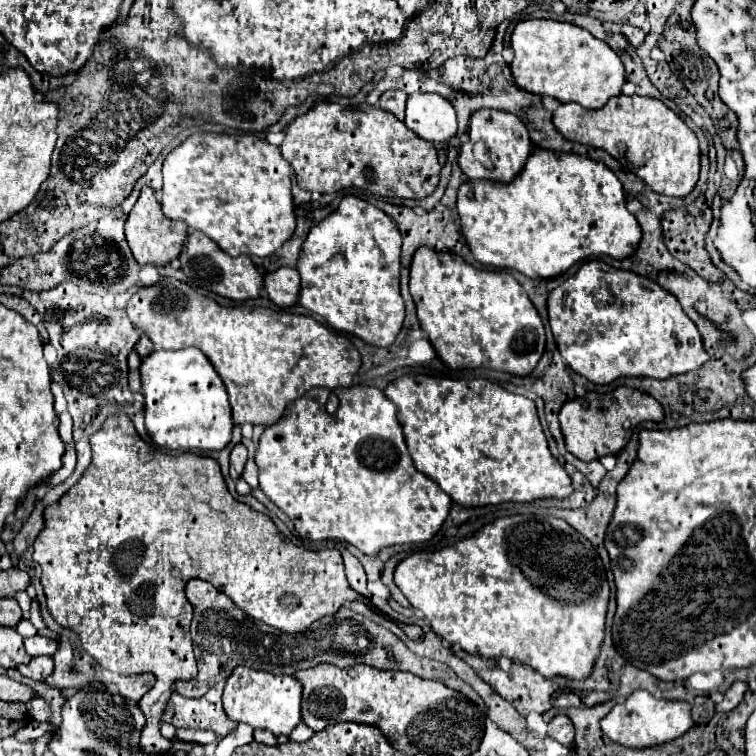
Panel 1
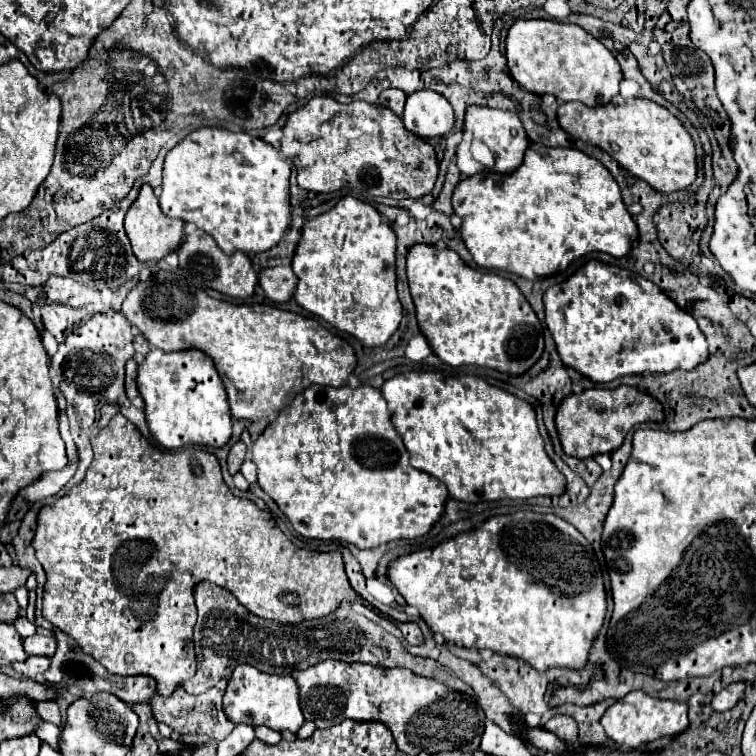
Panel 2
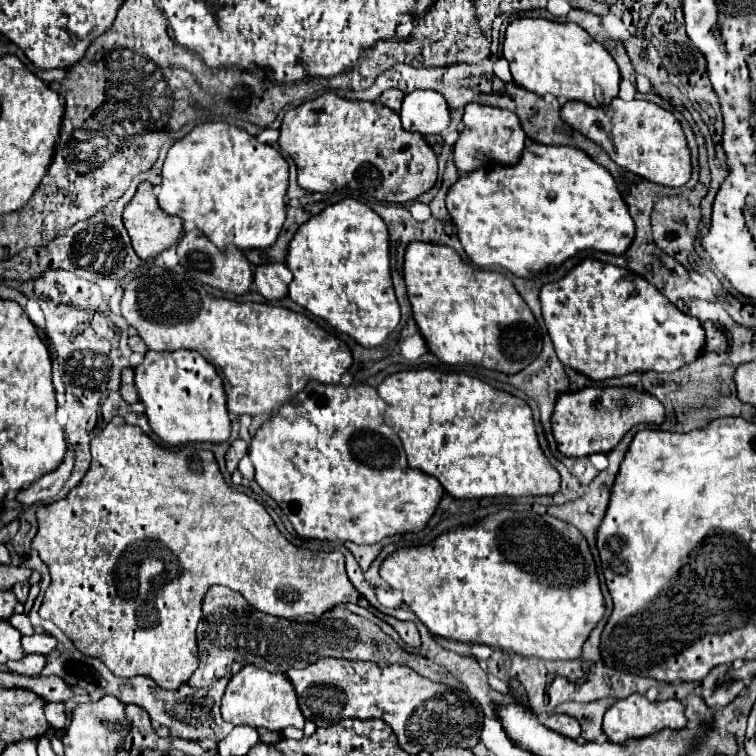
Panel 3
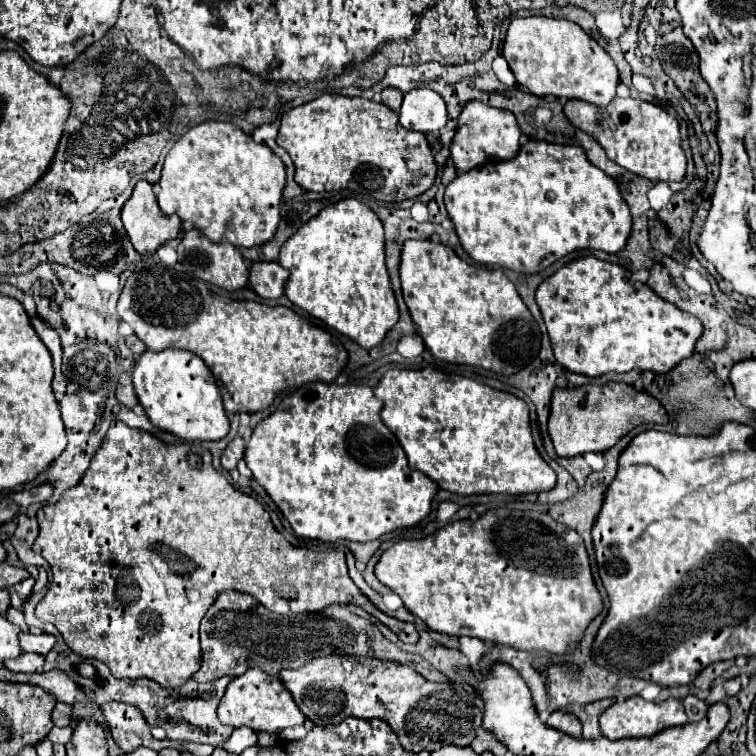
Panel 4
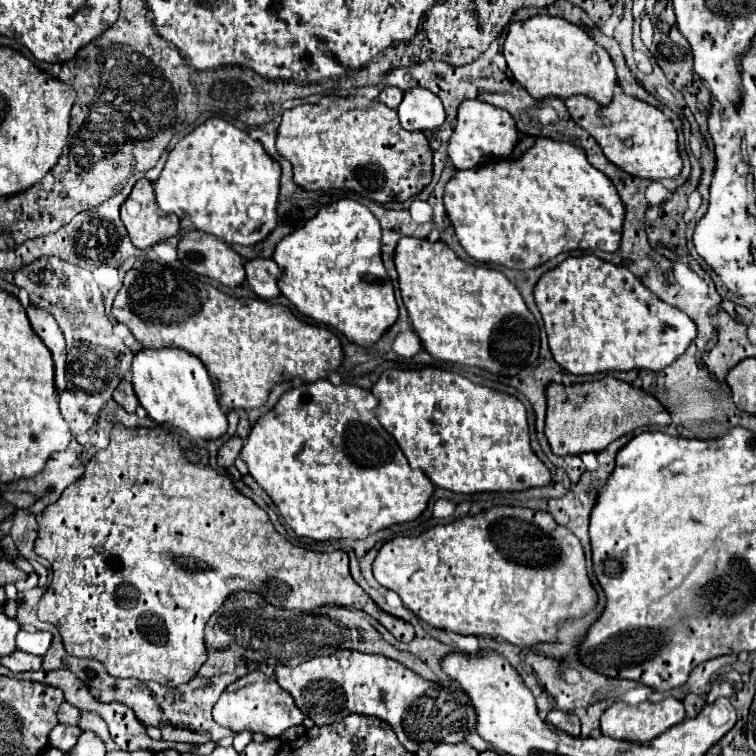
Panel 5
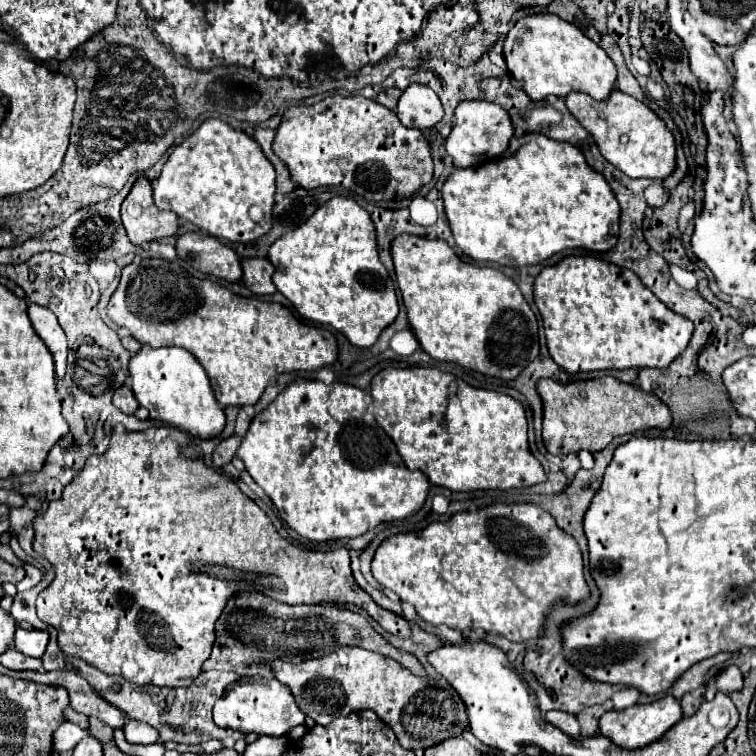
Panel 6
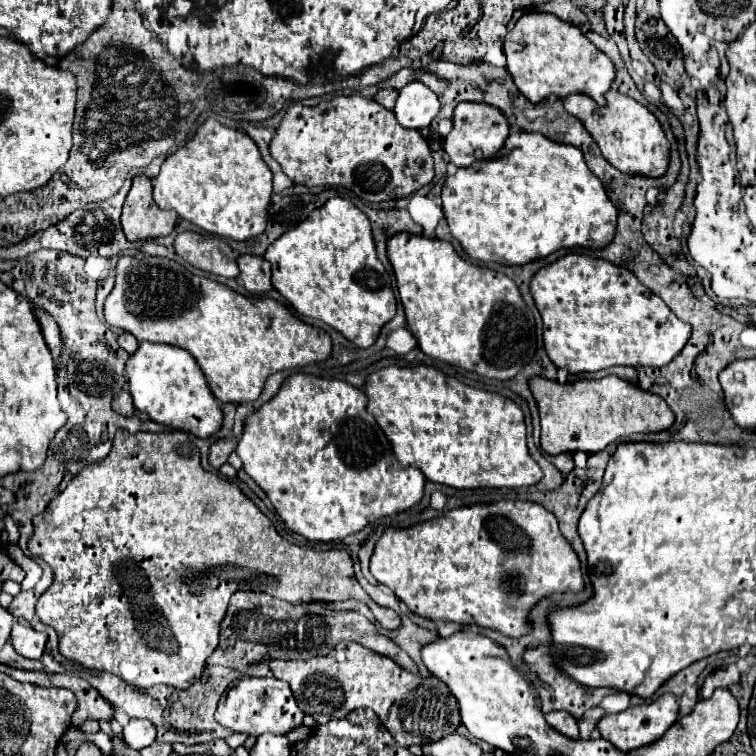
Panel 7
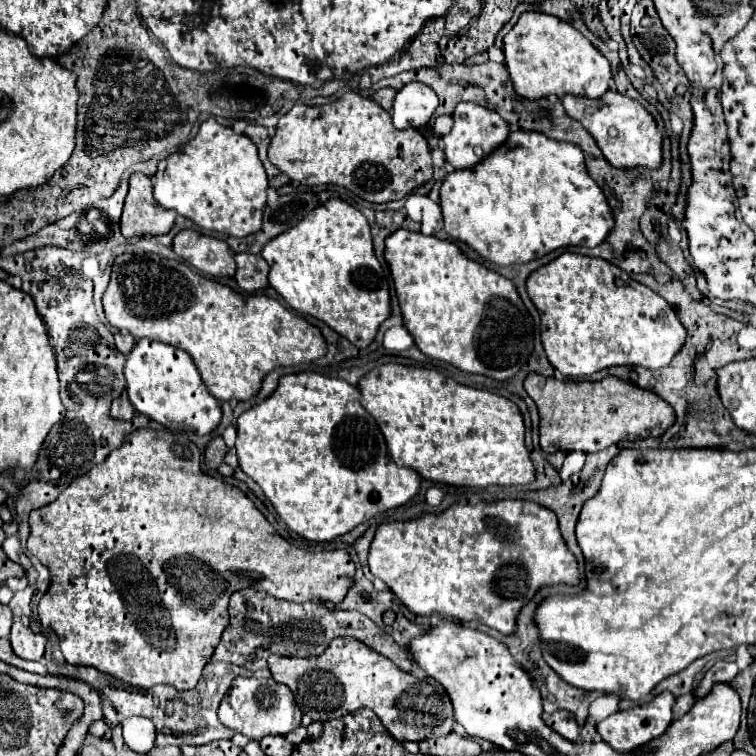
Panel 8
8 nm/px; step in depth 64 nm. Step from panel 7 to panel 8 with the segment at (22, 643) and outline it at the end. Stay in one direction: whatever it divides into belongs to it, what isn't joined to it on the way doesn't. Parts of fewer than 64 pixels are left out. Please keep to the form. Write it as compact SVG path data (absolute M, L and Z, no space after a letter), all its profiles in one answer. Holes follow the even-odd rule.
M16 620L14 626L12 626L10 644L12 644L12 650L20 658L24 658L24 660L42 660L44 648L46 648L46 636L38 634L38 632L32 632L20 620Z

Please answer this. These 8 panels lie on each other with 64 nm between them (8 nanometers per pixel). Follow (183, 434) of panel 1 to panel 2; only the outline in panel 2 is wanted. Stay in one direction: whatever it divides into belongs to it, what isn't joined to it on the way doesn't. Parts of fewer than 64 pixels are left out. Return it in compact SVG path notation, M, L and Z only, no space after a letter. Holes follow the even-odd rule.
M152 348L138 366L138 390L144 398L144 412L150 434L168 450L186 444L222 448L232 436L232 416L222 378L202 350L164 352Z

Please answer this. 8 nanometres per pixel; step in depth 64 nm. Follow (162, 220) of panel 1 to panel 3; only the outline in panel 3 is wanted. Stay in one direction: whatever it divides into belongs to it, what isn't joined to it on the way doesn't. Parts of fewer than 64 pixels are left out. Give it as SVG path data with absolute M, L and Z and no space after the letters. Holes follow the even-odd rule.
M142 182L138 186L136 196L130 200L130 204L124 210L124 226L130 234L132 240L132 248L136 250L136 254L142 260L148 258L156 258L160 252L164 252L166 248L174 246L182 234L182 220L176 216L168 216L162 212L162 208L158 206L158 200L152 192L152 184L150 182Z

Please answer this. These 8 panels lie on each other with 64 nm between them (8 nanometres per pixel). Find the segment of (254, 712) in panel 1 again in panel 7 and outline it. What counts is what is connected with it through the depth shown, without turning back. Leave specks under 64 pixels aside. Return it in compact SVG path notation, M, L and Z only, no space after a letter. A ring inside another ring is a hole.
M244 676L240 680L236 680L222 694L214 718L222 726L226 726L234 732L260 736L264 732L288 734L290 730L294 730L302 724L304 712L298 708L296 700L292 696L292 690L286 682L280 682L276 678L250 678L250 676Z

